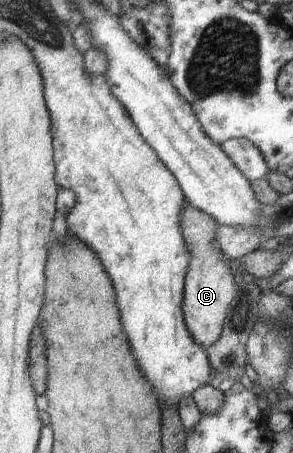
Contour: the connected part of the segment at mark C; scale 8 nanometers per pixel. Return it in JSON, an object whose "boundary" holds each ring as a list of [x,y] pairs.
{"boundary":[[[185,201],[180,207],[178,225],[189,254],[181,302],[183,321],[195,343],[205,349],[220,336],[229,302],[237,295],[237,286],[227,263],[228,257],[220,252],[216,242],[218,223]]]}

